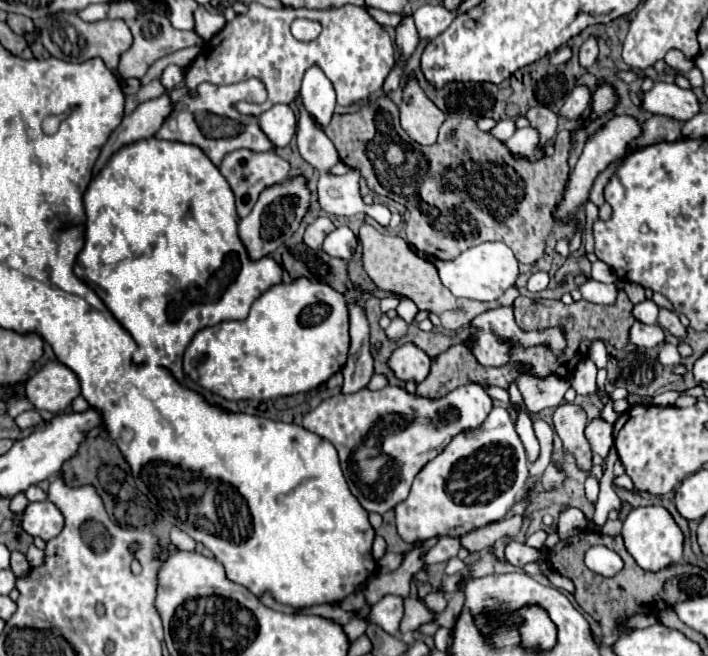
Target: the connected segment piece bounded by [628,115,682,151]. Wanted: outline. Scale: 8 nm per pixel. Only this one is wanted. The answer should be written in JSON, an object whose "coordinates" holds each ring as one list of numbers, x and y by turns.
{"coordinates":[[652,115,648,121,642,123,642,137,638,137,628,151,636,149,636,145,652,145,652,141,678,141,682,139,682,121,672,119,672,117,664,117,664,115]]}

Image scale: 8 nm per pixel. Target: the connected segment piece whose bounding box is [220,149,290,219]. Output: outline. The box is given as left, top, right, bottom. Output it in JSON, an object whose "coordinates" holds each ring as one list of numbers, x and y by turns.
{"coordinates":[[238,149,238,151,232,151,224,157,222,165,220,165,220,173,226,177,226,181,230,183,234,195,236,195,236,209,238,209,238,217,246,217,258,195,268,187,268,185,274,185,274,183,280,183,280,181,286,181,288,179,288,173,290,171,290,165,278,157,274,151,268,151,268,153,256,153,256,151,250,151,250,149]]}

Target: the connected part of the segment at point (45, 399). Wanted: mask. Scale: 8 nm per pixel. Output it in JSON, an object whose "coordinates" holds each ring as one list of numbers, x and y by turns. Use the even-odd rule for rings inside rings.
{"coordinates":[[58,361,44,363,28,381,26,397,36,409,62,413,80,395,78,375]]}

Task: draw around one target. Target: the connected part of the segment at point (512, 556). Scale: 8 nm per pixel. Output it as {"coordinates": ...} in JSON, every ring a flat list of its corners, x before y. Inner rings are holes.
{"coordinates":[[512,541,506,547,506,561,512,563,512,565,516,565,516,567,524,567,526,563,540,561,544,557,546,557,546,549,534,549,534,547,528,547,526,543]]}

